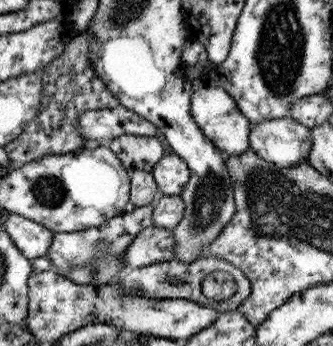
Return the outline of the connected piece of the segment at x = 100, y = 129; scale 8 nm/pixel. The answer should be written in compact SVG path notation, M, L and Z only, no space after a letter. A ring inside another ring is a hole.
M118 105L112 109L86 110L78 116L78 136L89 144L106 143L120 135L152 137L156 128L152 122Z

